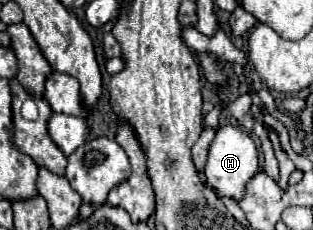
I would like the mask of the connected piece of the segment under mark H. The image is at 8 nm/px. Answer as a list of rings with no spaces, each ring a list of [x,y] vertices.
[[[223,125],[217,129],[215,139],[211,143],[207,163],[205,163],[205,177],[207,177],[207,187],[217,193],[217,197],[229,197],[233,201],[241,201],[245,197],[245,187],[249,179],[257,173],[257,149],[253,139],[239,127],[235,125]]]

